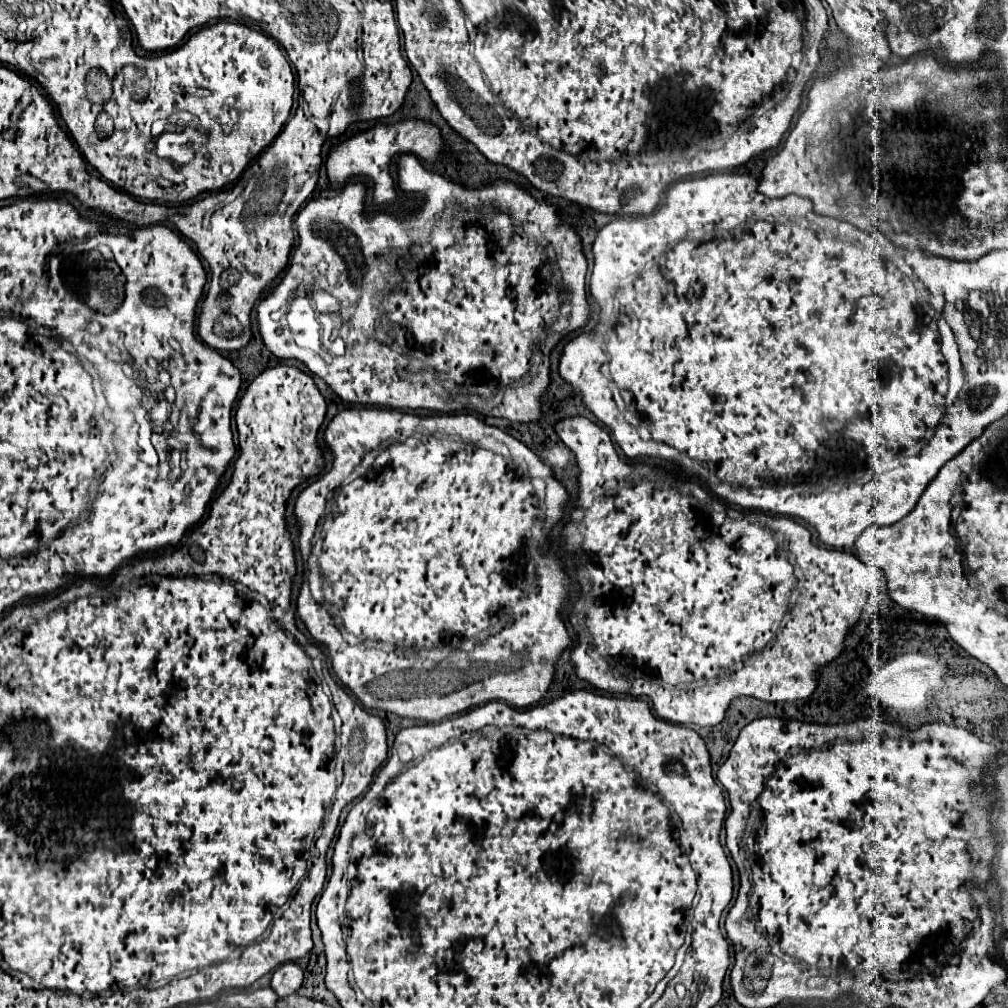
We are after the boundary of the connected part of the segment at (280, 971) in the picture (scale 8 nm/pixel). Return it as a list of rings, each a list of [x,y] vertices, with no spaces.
[[[284,963],[272,975],[272,989],[278,993],[278,997],[286,997],[298,991],[302,981],[304,981],[302,967],[296,963]]]

